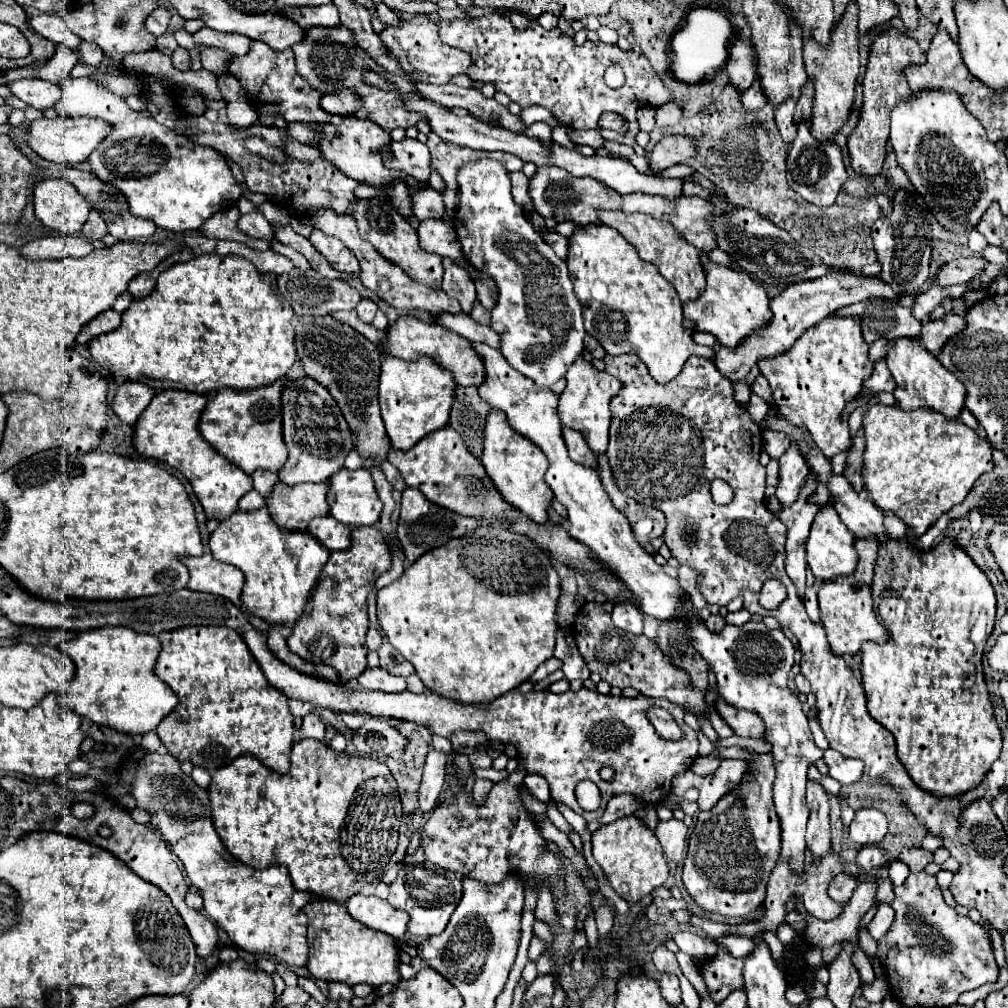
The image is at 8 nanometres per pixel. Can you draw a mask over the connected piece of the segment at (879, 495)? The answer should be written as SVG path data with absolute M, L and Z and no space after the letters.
M873 405L863 417L865 429L865 459L863 459L863 481L873 497L873 501L887 511L893 511L901 517L917 537L921 537L943 513L947 513L953 505L961 503L977 477L993 469L993 447L991 443L979 437L975 429L963 425L963 421L945 421L933 409L915 409L903 411L895 405Z

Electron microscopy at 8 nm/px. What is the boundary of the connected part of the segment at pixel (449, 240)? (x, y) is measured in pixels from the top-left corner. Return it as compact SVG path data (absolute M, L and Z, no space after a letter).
M425 219L419 223L417 233L419 233L421 249L455 261L463 257L463 249L453 229L453 223L445 223L441 219Z

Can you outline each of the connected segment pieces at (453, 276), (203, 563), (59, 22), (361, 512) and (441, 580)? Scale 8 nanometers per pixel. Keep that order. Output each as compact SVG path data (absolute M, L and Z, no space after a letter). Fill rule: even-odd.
M455 261L447 263L441 289L449 297L455 297L461 303L463 313L469 313L469 309L471 309L471 305L475 301L475 285L473 285L471 277L467 275L467 271L463 267L459 267Z
M209 553L201 557L183 557L183 563L189 567L191 573L191 579L187 583L189 589L221 595L241 607L241 591L245 579L237 567L221 563Z
M35 15L31 19L31 27L45 39L53 41L53 43L67 43L67 45L79 45L81 39L77 35L73 35L71 31L67 31L69 27L65 25L63 17L59 15ZM67 33L67 35L61 35Z
M365 467L357 471L341 469L329 483L327 503L331 507L331 517L353 527L379 523L383 503L375 491L371 473Z
M483 523L481 527L477 527L475 531L471 531L469 535L461 537L461 539L453 539L437 549L431 549L429 553L421 555L413 565L409 565L403 575L393 581L391 585L383 587L377 591L377 619L379 625L383 629L383 633L387 635L387 641L399 649L399 653L413 663L417 675L421 677L421 681L425 683L425 687L441 697L447 697L451 701L461 701L465 705L473 705L473 703L489 703L495 701L495 697L501 697L503 693L519 687L523 681L527 681L535 669L553 657L553 649L555 649L555 609L557 609L557 599L559 599L559 575L555 571L555 567L551 565L549 553L545 549L539 549L529 537L519 535L511 529L497 529L491 527L487 523Z

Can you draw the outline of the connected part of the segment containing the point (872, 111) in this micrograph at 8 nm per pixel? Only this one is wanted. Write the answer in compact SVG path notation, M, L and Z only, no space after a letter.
M889 29L877 35L877 39L873 39L869 47L867 71L861 83L863 105L859 111L859 121L857 121L857 127L851 131L851 135L847 137L851 165L857 173L877 175L881 171L885 151L887 151L887 139L889 139L889 113L899 99L905 99L911 95L903 69L909 63L923 63L923 61L925 61L925 53L921 51L917 39L913 39L909 33Z

